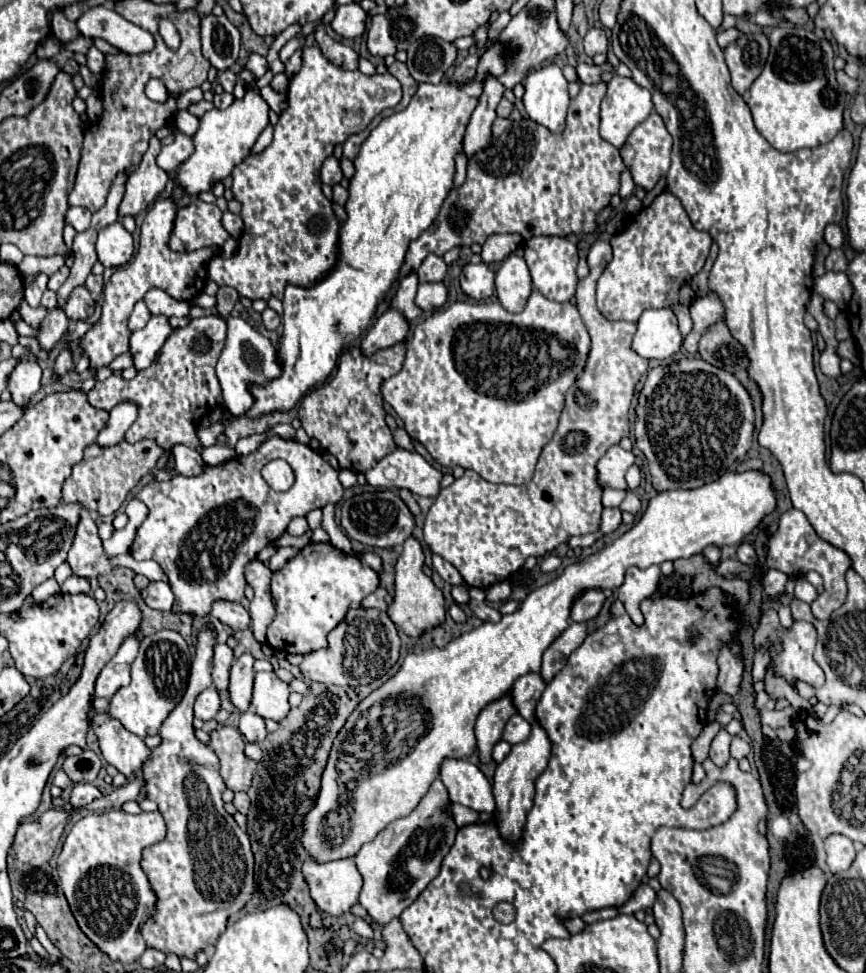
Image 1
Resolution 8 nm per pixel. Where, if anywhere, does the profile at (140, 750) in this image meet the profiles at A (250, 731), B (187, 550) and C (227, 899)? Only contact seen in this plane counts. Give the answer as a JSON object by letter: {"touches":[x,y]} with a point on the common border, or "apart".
{"A":"apart","B":"apart","C":{"touches":[147,760]}}

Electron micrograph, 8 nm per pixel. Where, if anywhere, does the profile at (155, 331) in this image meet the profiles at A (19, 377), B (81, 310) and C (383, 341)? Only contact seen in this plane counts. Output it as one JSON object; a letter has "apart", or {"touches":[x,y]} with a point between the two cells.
{"A":"apart","B":"apart","C":"apart"}

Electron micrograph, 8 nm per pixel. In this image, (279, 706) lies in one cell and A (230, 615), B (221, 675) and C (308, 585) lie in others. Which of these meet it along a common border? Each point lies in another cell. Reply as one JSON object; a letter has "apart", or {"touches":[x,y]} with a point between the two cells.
{"A":"apart","B":"apart","C":"apart"}

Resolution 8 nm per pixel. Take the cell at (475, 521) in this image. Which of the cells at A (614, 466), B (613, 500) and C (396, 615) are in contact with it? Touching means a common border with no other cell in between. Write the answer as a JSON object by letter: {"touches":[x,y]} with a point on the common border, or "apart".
{"A":{"touches":[597,467]},"B":{"touches":[602,498]},"C":{"touches":[423,544]}}

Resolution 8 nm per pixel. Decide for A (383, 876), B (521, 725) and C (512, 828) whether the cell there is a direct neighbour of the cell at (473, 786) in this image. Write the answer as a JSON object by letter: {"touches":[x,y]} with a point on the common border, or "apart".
{"A":{"touches":[449,797]},"B":"apart","C":{"touches":[493,796]}}

